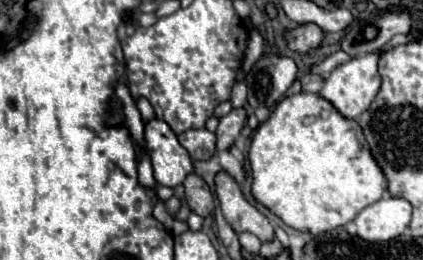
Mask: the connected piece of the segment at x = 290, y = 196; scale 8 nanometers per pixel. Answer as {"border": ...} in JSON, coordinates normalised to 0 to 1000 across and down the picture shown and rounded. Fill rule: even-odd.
{"border":[[[707,354],[669,377],[641,431],[636,462],[612,477],[608,508],[598,515],[589,631],[603,769],[707,892],[764,900],[816,869],[863,792],[901,769],[915,746],[915,685],[868,562],[853,485],[830,454],[811,454],[801,423],[792,423],[792,408],[754,362]]]}

